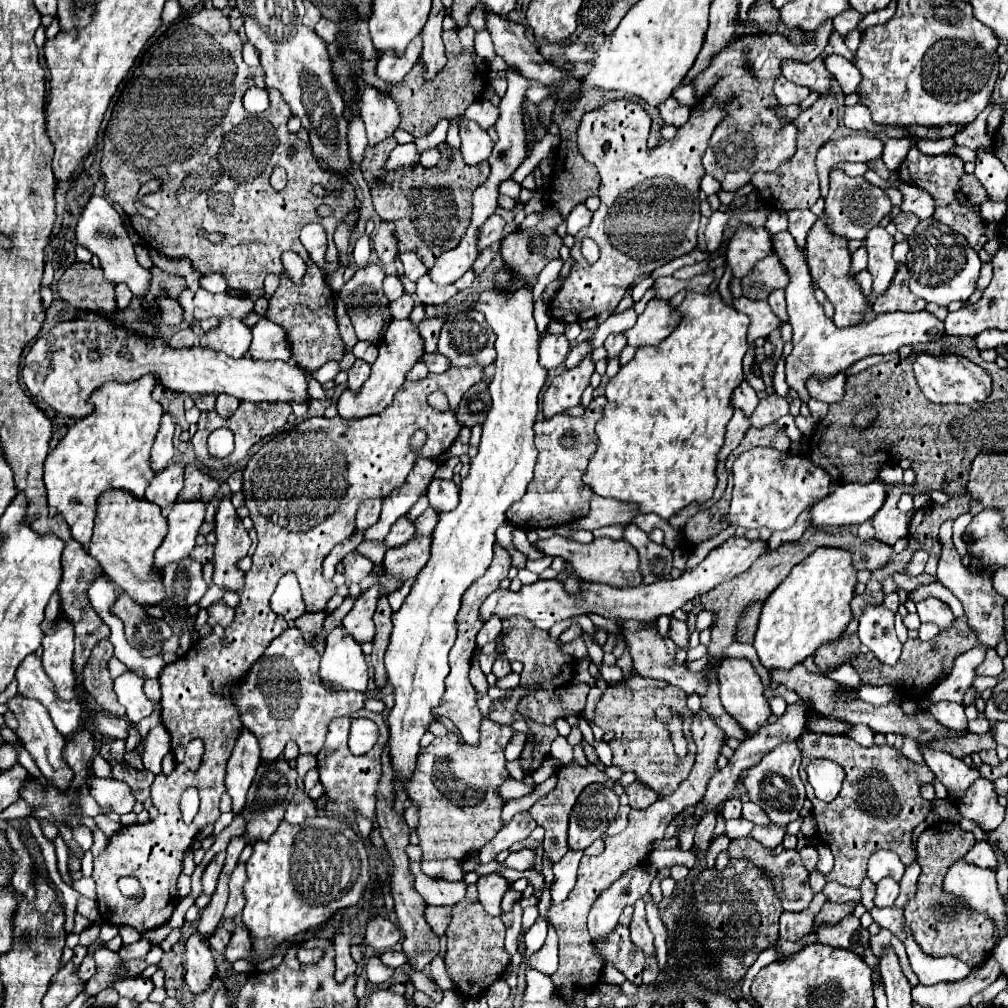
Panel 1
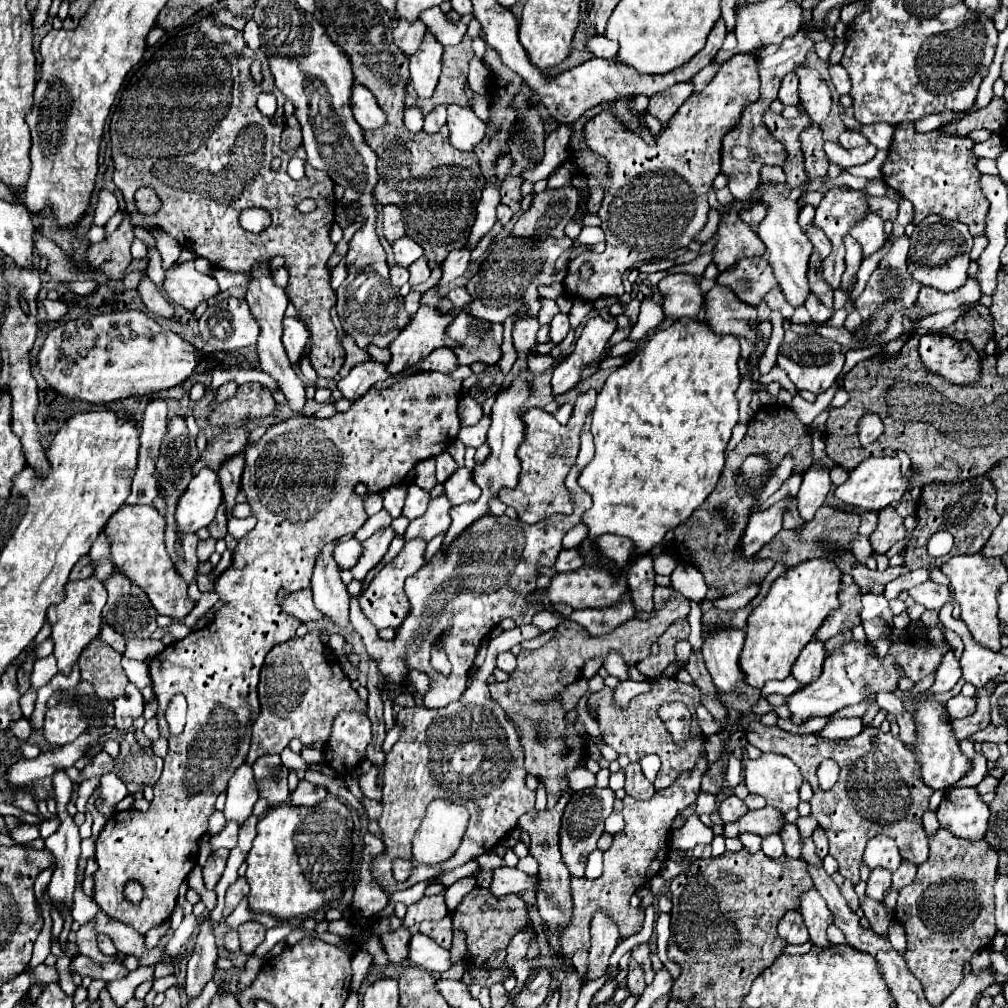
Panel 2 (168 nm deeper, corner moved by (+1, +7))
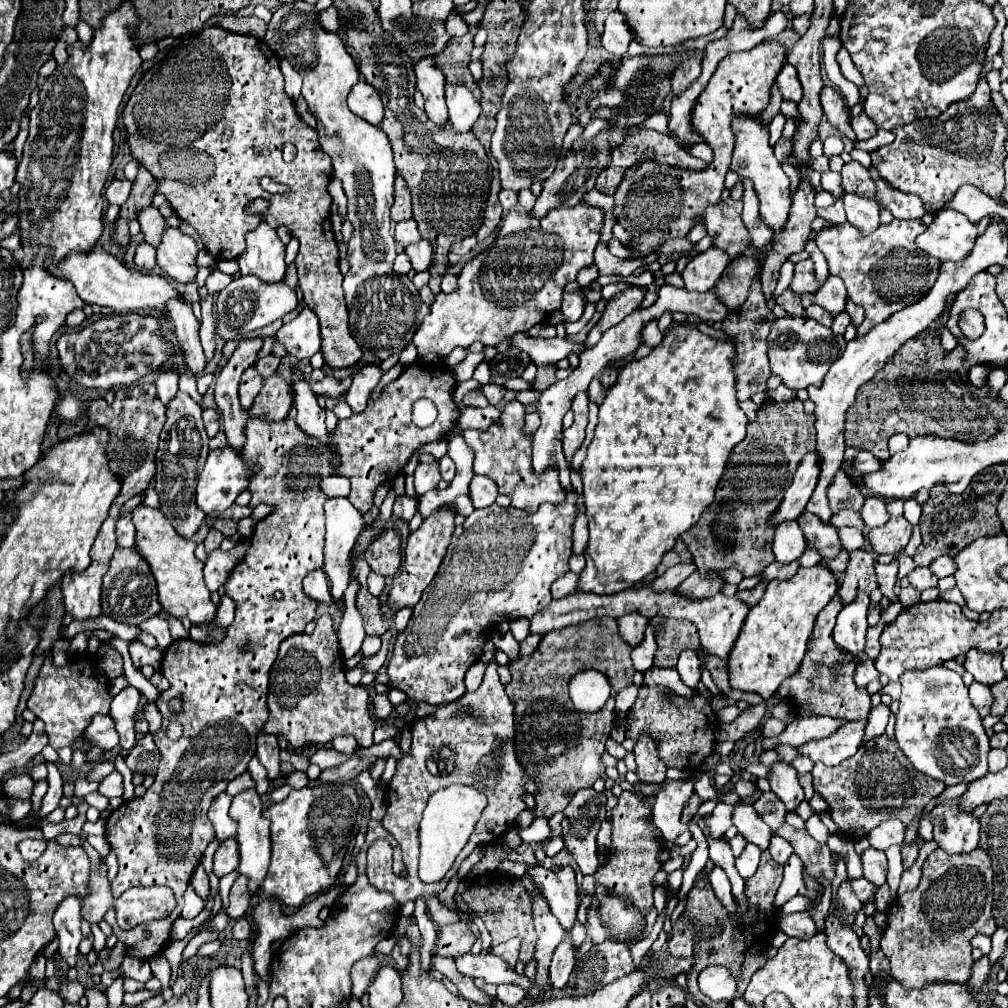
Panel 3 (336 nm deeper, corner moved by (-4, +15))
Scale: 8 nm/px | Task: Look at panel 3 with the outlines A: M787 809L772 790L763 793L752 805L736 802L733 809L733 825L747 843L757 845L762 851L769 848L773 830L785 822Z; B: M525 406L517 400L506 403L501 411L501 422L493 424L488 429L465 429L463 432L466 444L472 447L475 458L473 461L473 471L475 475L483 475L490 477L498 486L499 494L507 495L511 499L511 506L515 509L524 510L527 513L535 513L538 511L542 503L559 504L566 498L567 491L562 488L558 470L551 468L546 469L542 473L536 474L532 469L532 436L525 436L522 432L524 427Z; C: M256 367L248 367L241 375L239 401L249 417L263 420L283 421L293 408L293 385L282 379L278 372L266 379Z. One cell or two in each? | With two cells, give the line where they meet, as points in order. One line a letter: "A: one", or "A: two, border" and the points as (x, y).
A: two, border (753, 805), (755, 812), (773, 829)
B: one
C: two, border (264, 379), (261, 389), (256, 394), (248, 410)

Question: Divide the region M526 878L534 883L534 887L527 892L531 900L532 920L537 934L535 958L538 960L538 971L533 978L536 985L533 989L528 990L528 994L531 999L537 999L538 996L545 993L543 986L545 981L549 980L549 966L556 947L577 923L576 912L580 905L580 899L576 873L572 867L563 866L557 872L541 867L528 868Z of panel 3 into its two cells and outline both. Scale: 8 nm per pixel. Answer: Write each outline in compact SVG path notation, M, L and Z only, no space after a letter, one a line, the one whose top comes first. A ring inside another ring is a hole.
M563 866L553 872L541 867L528 868L526 878L540 888L552 916L558 919L564 931L572 930L577 923L576 912L580 905L574 869Z
M536 884L528 892L531 900L531 912L534 928L537 934L537 943L535 947L535 958L538 960L538 971L533 980L536 985L528 990L531 999L537 999L544 994L543 986L546 980L549 980L549 966L556 947L567 936L562 925L556 917L552 916L549 905Z

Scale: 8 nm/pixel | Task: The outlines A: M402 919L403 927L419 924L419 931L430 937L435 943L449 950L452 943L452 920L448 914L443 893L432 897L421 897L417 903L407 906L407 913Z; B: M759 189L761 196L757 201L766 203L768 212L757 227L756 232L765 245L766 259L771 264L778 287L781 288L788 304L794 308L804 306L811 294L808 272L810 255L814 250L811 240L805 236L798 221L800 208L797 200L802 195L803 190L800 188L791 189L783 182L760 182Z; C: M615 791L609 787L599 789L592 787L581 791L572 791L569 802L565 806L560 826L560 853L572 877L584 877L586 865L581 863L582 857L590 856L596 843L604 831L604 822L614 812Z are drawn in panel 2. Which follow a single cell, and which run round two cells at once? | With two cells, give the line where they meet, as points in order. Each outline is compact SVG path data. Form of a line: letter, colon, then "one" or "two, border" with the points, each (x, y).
A: two, border (447, 913), (439, 920), (425, 919), (418, 923)
B: one
C: one

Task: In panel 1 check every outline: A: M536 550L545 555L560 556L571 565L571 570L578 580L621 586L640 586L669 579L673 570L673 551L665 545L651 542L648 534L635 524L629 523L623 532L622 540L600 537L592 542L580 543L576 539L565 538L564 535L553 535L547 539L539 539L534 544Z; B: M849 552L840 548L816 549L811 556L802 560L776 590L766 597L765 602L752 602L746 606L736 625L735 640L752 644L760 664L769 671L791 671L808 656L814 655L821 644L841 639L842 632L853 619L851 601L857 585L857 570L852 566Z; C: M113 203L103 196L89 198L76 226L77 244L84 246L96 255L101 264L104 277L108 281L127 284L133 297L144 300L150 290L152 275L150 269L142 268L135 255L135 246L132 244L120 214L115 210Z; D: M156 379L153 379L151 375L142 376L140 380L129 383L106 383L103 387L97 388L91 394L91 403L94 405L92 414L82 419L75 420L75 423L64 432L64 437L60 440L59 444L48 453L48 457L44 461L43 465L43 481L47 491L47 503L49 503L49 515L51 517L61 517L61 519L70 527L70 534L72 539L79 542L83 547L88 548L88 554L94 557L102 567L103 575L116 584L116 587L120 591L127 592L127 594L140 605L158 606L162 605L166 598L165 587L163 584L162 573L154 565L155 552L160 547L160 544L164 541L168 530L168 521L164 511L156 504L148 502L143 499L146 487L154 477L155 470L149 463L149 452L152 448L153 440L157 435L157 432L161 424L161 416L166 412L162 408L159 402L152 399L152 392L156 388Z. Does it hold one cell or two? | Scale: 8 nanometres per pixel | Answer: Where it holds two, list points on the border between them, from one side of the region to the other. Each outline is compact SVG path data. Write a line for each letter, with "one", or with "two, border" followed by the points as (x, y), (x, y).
A: two, border (622, 539), (625, 539), (638, 554), (638, 571), (641, 575), (642, 584)
B: two, border (763, 602), (757, 623), (752, 644)
C: one
D: two, border (142, 499), (136, 498), (126, 490), (108, 490), (97, 501), (94, 526), (88, 545)

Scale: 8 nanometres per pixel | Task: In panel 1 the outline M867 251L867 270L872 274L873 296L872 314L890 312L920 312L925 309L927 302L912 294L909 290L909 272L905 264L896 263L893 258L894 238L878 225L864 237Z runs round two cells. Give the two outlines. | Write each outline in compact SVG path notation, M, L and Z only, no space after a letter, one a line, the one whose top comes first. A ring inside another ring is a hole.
M878 225L864 237L864 246L867 251L867 270L872 274L873 296L879 297L886 293L886 289L894 273L897 263L893 258L894 238Z
M897 263L896 272L886 293L872 298L872 314L890 312L920 312L927 302L912 294L909 290L909 272L905 264Z

